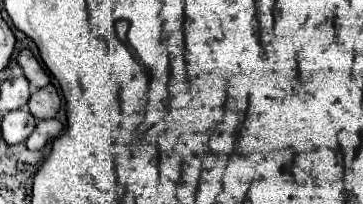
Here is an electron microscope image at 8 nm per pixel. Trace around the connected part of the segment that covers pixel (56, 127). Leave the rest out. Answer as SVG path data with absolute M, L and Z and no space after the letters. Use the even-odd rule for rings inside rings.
M42 119L36 123L36 129L34 133L26 139L26 147L30 151L36 151L36 149L42 149L48 141L56 139L62 131L62 123L58 119Z

